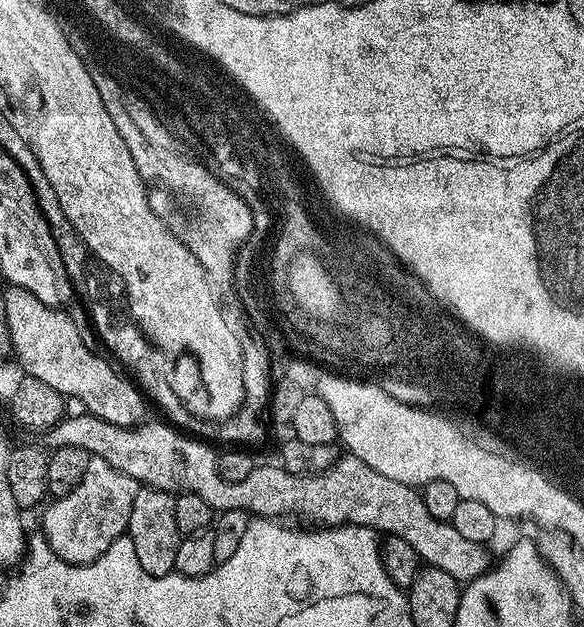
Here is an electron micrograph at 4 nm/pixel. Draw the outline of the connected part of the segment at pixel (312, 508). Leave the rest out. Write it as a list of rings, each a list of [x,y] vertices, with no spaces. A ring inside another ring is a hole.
[[[80,411],[77,417],[71,415],[65,416],[55,427],[47,430],[46,437],[48,437],[49,446],[61,449],[62,447],[82,447],[82,451],[86,451],[89,457],[97,457],[106,463],[110,463],[110,467],[114,467],[118,471],[122,471],[122,475],[130,475],[130,479],[134,479],[137,486],[147,487],[149,489],[161,489],[173,495],[177,493],[193,493],[198,495],[206,503],[210,503],[210,507],[214,511],[225,513],[226,511],[234,511],[235,509],[245,509],[250,515],[255,515],[260,519],[288,519],[284,517],[301,517],[304,521],[312,521],[313,526],[316,527],[335,527],[337,525],[361,525],[367,529],[376,530],[380,535],[391,535],[394,537],[401,537],[406,539],[406,543],[410,543],[410,547],[414,547],[414,551],[418,551],[421,562],[425,566],[433,569],[441,569],[446,571],[446,575],[450,575],[454,580],[461,583],[467,583],[474,580],[475,577],[481,577],[483,573],[487,573],[490,568],[490,561],[488,562],[488,549],[478,543],[470,543],[470,539],[465,539],[461,533],[454,531],[451,521],[443,521],[442,519],[434,519],[434,515],[430,515],[430,511],[426,511],[426,503],[423,496],[413,486],[403,485],[402,483],[394,483],[394,479],[386,479],[386,475],[378,475],[378,471],[374,471],[374,467],[366,467],[366,463],[362,463],[362,459],[351,455],[344,455],[335,461],[329,469],[322,470],[321,473],[306,473],[306,474],[291,474],[281,468],[279,464],[264,465],[264,463],[257,464],[254,471],[250,471],[250,475],[246,475],[246,479],[239,480],[238,483],[230,483],[226,479],[222,479],[220,474],[220,459],[217,450],[212,450],[213,446],[207,440],[197,439],[195,436],[189,435],[187,432],[181,431],[171,423],[165,423],[163,420],[141,423],[132,427],[118,427],[114,423],[106,423],[106,419],[98,419],[92,413],[87,411]]]

